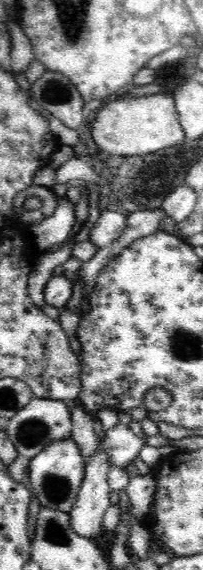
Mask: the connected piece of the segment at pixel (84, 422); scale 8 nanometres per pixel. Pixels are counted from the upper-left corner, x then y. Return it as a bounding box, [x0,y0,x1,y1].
[69,400,100,464]

